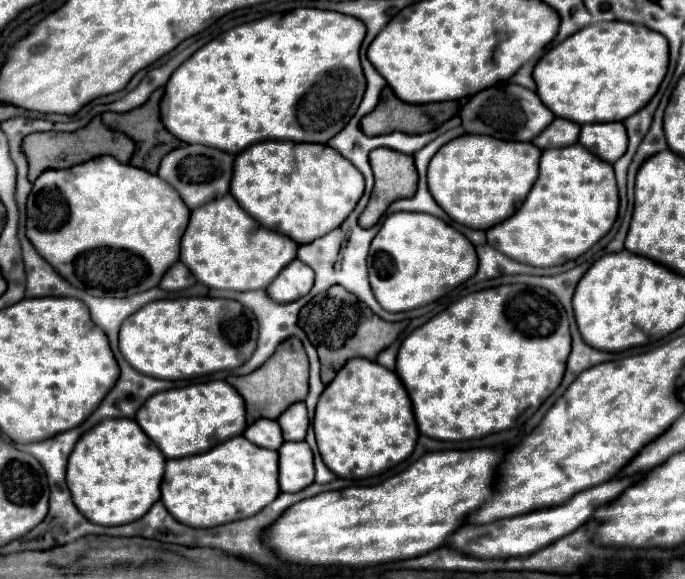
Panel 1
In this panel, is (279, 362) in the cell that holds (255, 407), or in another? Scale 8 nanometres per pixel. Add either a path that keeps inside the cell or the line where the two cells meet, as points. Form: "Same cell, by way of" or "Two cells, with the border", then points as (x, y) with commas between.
Same cell, by way of (273, 387)

